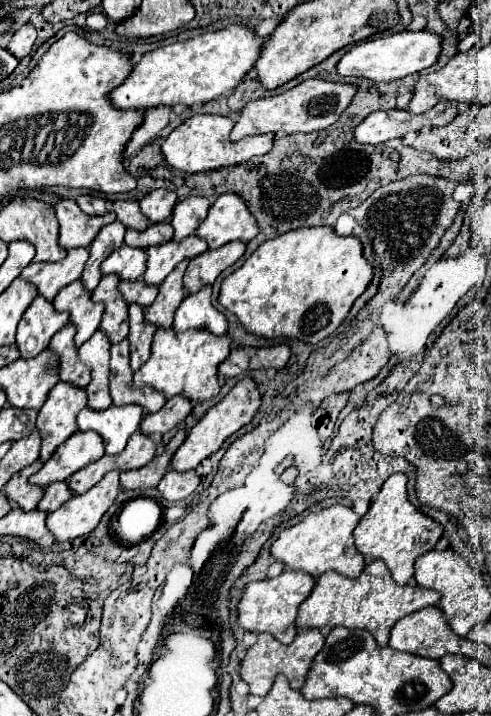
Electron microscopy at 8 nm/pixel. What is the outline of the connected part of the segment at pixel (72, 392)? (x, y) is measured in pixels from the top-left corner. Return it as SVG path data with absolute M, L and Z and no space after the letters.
M58 382L50 390L36 420L36 428L42 436L42 462L46 462L52 456L56 446L60 446L66 438L70 438L76 432L76 414L86 406L86 402L86 392L66 382Z

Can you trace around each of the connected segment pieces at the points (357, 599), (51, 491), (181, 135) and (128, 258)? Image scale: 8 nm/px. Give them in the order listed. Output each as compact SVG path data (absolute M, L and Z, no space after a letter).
M372 560L370 564L366 564L366 568L362 570L362 574L358 578L354 578L354 580L350 580L346 576L340 576L338 572L326 572L326 574L322 574L316 580L316 586L314 586L312 594L300 604L298 618L296 618L296 630L302 632L302 630L308 630L308 628L324 628L324 626L332 626L332 628L334 626L364 628L364 630L372 632L372 636L376 638L376 642L380 646L386 646L388 640L390 640L390 630L392 630L392 626L400 618L404 618L404 616L408 616L408 614L412 614L412 612L416 612L420 608L436 606L438 600L440 600L440 596L434 590L424 590L420 586L398 586L398 584L394 584L394 580L390 578L390 572L388 572L386 564L380 562L380 560Z
M56 482L56 484L50 484L48 488L44 488L44 498L38 502L38 510L42 512L52 512L52 510L58 510L68 498L72 496L72 492L68 490L66 482Z
M196 114L184 120L176 130L162 144L162 154L166 162L182 172L208 172L222 166L238 166L254 156L262 156L272 148L274 136L258 134L250 138L242 138L238 142L230 142L230 130L234 122L228 116L214 116L214 114Z
M126 244L116 248L100 266L102 276L114 274L120 276L120 280L128 280L128 282L140 280L144 268L146 268L146 252L142 248L130 248Z

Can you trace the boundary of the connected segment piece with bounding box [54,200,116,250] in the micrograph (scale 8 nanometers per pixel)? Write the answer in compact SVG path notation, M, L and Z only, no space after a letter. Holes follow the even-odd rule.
M60 200L56 206L56 218L60 224L60 238L58 244L62 250L70 248L88 248L96 234L110 222L116 220L114 212L104 216L86 216L80 212L74 200ZM84 244L84 246L82 246Z

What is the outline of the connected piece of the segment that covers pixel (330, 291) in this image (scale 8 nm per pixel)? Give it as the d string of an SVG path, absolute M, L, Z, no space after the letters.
M300 228L264 242L238 270L222 280L218 302L230 310L246 332L258 338L296 338L306 344L318 344L330 338L346 320L354 300L372 280L372 266L362 256L362 244L356 236L342 238L332 228Z

